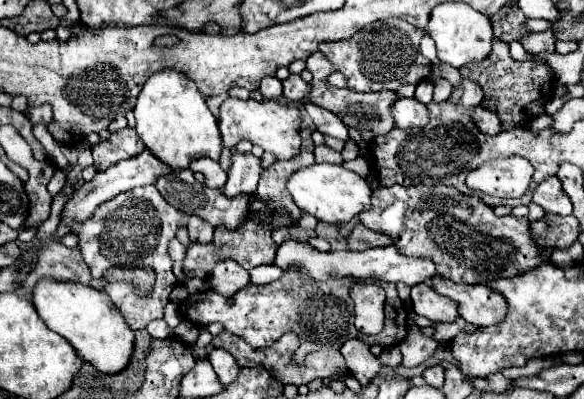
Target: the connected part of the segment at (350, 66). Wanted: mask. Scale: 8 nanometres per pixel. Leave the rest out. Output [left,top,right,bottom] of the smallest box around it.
[318,19,432,91]

